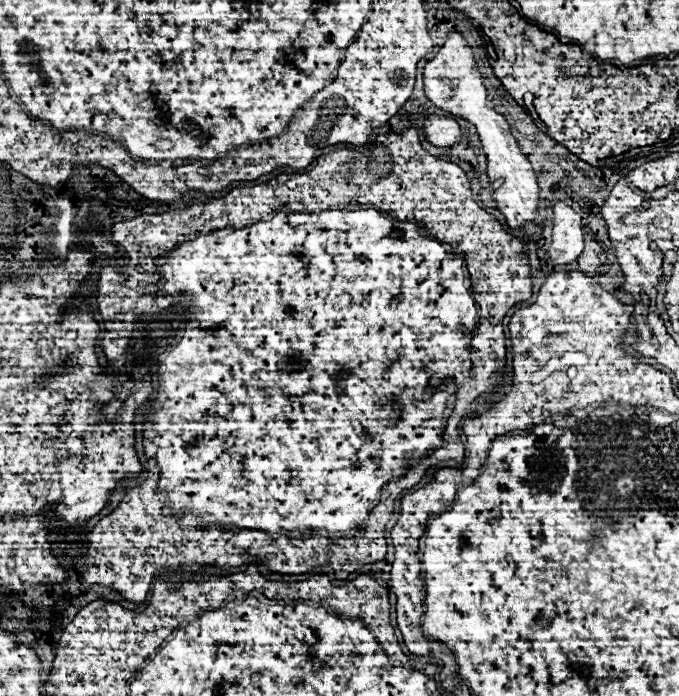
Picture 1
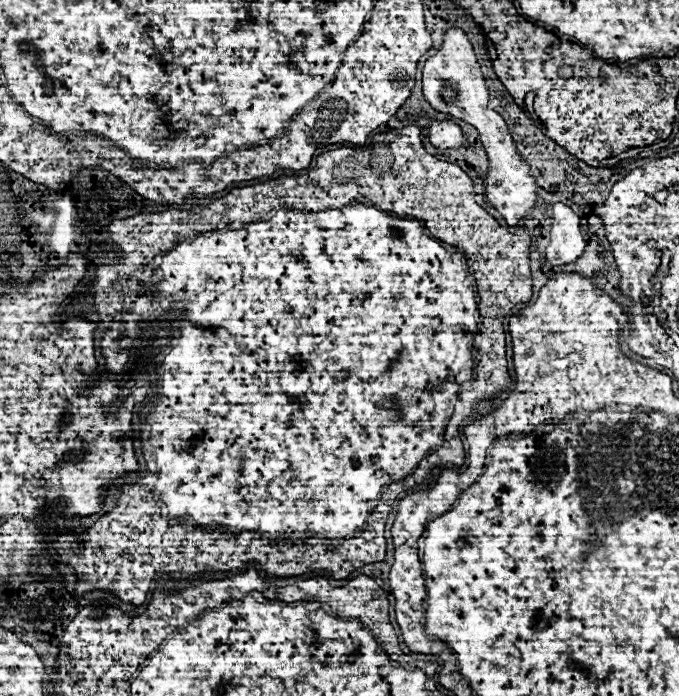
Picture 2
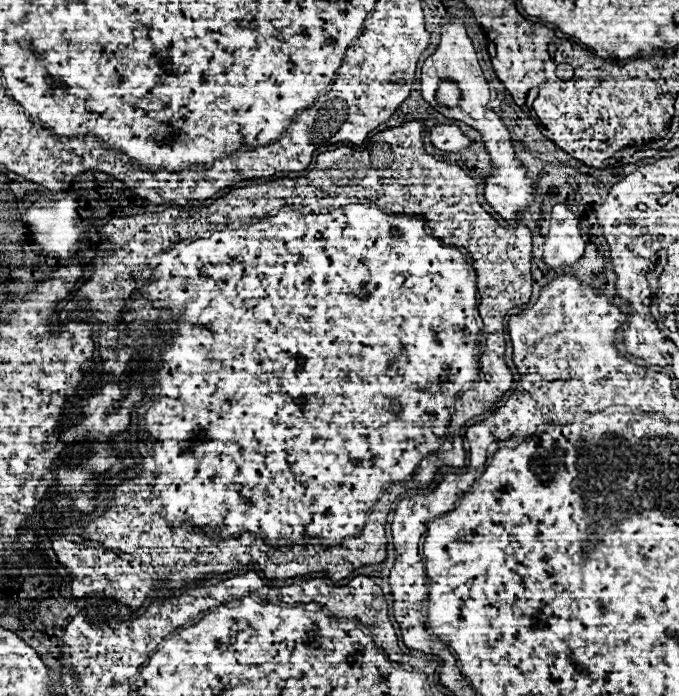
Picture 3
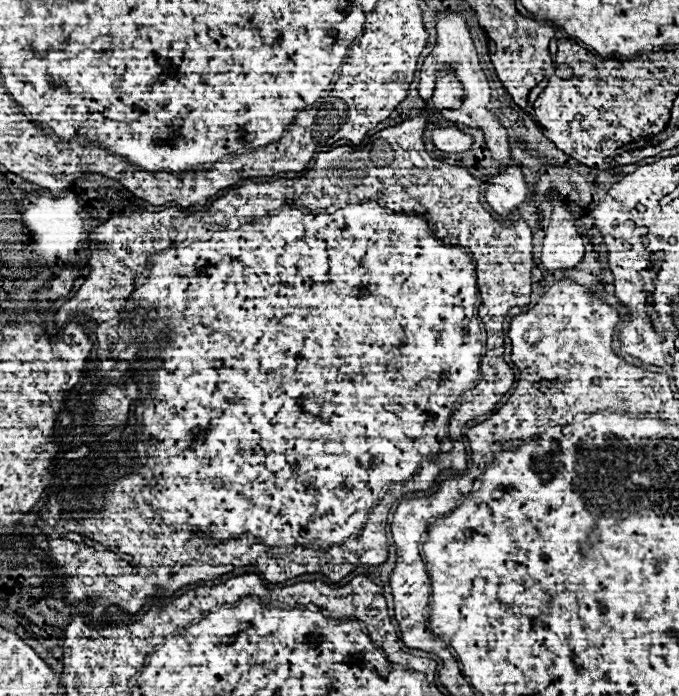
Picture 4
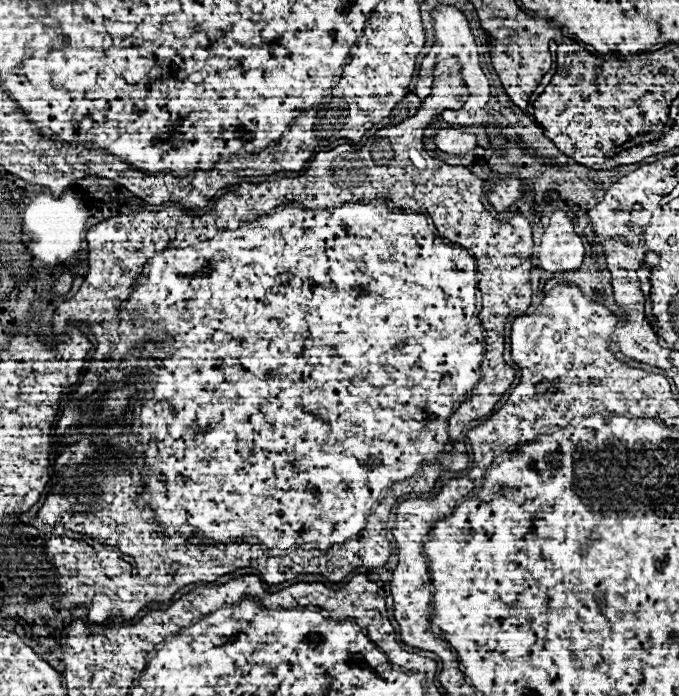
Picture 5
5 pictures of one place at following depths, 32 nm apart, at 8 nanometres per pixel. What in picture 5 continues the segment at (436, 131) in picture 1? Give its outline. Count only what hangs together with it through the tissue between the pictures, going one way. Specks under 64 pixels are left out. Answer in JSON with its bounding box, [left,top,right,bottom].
[434,128,476,154]

